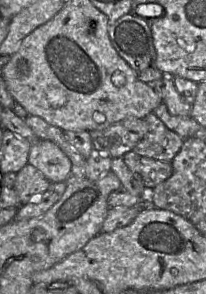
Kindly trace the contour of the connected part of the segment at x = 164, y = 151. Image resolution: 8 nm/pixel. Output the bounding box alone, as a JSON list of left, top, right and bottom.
[133,112,184,162]

